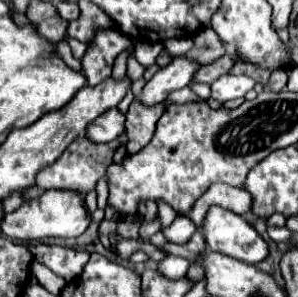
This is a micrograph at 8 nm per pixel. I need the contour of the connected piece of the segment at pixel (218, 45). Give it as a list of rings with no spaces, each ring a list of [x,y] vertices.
[[[205,27],[203,31],[199,31],[193,39],[193,49],[187,53],[187,57],[191,55],[193,59],[197,59],[199,63],[207,65],[219,57],[225,55],[225,45],[221,43],[219,35],[211,29],[211,27]]]

